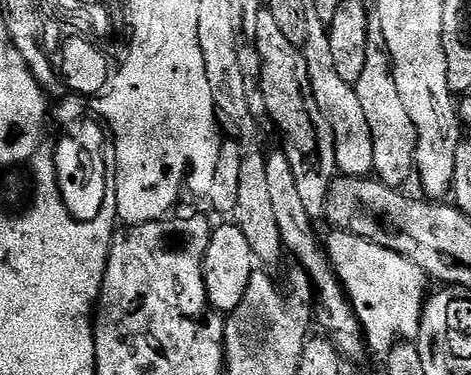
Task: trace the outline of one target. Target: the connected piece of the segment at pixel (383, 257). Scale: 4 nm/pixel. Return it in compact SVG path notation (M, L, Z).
M338 230L325 240L327 255L335 268L336 277L347 291L353 310L363 327L365 348L380 358L390 355L401 338L419 335L419 323L423 317L423 306L429 295L429 278L409 258L377 246L365 238L356 240L353 234Z

